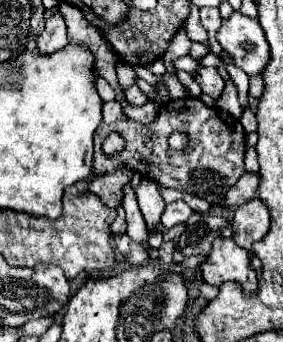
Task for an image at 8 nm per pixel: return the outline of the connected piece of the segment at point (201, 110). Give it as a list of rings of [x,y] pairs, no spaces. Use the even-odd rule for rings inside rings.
[[[184,97],[176,101],[166,101],[160,107],[160,113],[154,123],[142,125],[132,119],[116,121],[112,125],[102,123],[96,129],[94,137],[94,163],[92,171],[96,175],[110,173],[120,167],[128,167],[142,177],[148,177],[156,181],[160,187],[172,187],[178,191],[192,193],[200,199],[206,199],[210,205],[218,205],[224,191],[228,191],[230,185],[234,185],[244,175],[244,153],[238,147],[246,147],[246,133],[238,119],[234,119],[230,113],[222,111],[220,107],[206,107],[196,97]],[[118,131],[126,139],[124,153],[116,157],[106,157],[102,153],[102,141],[108,133]],[[174,131],[184,131],[190,135],[190,145],[184,151],[174,151],[168,145],[168,137]]]

